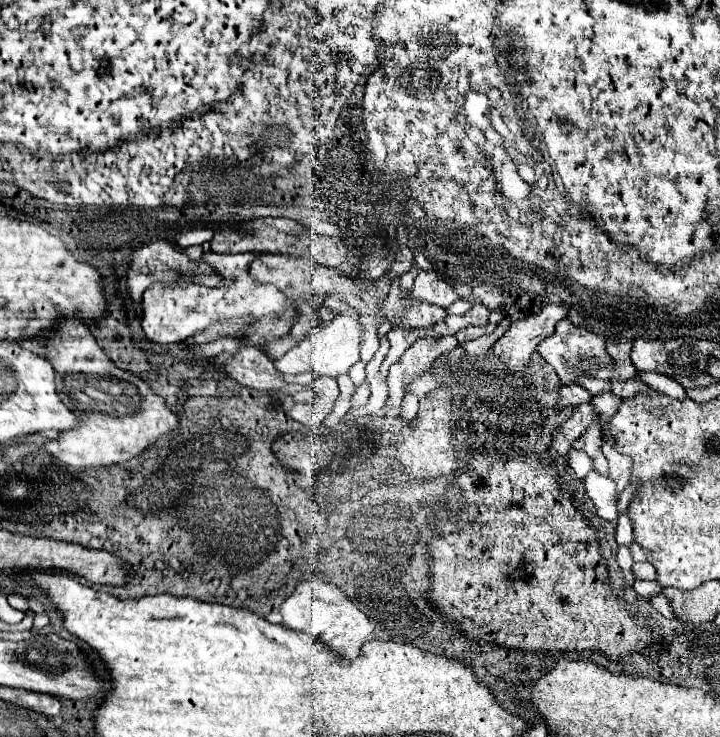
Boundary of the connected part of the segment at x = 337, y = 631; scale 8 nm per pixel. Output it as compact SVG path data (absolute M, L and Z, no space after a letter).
M321 579L301 583L281 603L281 615L285 627L309 633L311 637L319 637L323 643L327 643L335 653L339 653L345 659L355 659L359 655L361 645L375 629L373 621L345 595L345 591L341 591L333 583L327 581L323 583Z

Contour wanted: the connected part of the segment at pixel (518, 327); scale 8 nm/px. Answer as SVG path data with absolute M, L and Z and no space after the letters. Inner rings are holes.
M547 303L533 317L523 317L510 325L508 331L493 346L495 357L505 365L521 367L535 352L541 339L547 339L555 331L555 323L567 317L571 311L565 303Z

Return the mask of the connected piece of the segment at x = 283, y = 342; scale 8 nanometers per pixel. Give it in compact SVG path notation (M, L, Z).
M287 334L280 338L276 338L270 341L264 341L261 346L271 359L277 360L280 359L296 344L296 341L292 339L289 334Z

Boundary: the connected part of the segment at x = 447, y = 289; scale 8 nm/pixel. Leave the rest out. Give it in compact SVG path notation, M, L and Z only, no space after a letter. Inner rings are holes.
M420 270L415 278L410 297L416 301L439 303L441 307L451 305L455 299L467 299L471 295L469 283L447 283L439 273L434 270Z

